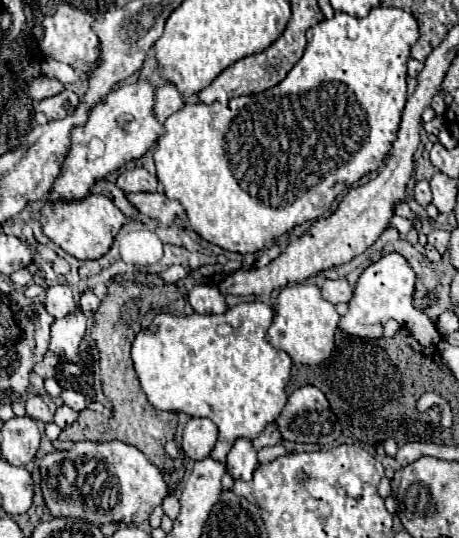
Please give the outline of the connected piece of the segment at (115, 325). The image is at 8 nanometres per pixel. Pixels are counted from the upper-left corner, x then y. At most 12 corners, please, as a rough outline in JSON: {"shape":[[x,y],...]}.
{"shape":[[109,281],[93,315],[101,389],[113,417],[61,441],[125,441],[165,475],[177,415],[151,407],[129,357],[139,321],[175,285]]}

